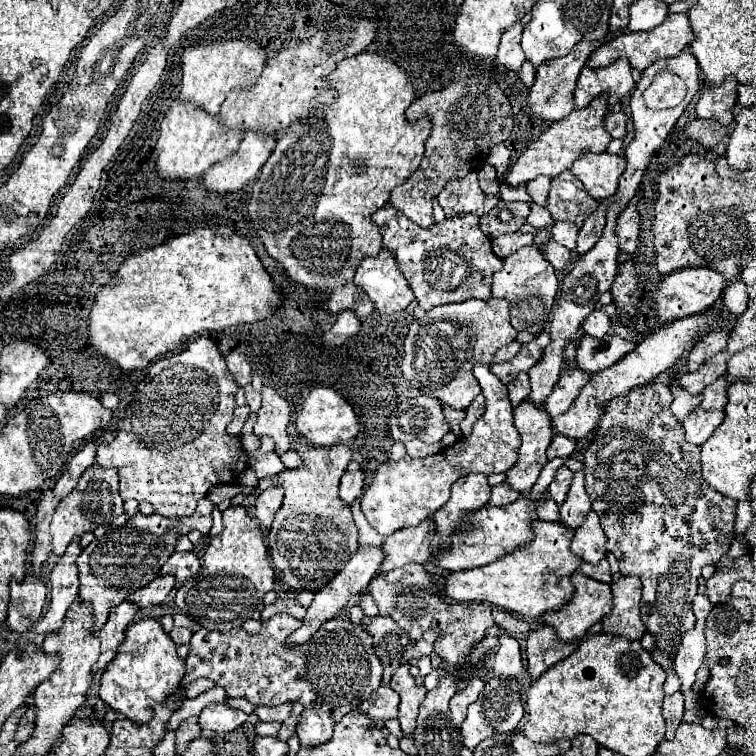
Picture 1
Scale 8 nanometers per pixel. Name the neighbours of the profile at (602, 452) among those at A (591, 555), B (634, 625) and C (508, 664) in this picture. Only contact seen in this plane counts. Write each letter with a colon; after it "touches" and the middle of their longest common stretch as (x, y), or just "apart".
A: touches (602, 528)
B: touches (640, 599)
C: apart

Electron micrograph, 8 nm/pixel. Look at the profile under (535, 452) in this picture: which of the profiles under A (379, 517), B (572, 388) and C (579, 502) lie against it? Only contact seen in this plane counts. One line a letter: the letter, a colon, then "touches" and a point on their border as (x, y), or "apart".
A: touches (520, 439)
B: touches (547, 412)
C: apart

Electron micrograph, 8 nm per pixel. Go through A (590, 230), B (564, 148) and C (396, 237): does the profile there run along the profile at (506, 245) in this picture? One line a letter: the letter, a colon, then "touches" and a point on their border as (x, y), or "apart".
A: apart
B: apart
C: touches (493, 252)

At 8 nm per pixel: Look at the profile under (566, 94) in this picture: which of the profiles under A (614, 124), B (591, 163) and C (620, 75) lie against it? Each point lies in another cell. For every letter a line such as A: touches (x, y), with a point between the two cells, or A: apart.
A: apart
B: apart
C: touches (575, 86)

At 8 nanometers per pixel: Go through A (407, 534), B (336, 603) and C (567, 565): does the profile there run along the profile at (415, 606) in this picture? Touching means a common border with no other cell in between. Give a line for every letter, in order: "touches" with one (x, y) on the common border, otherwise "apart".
A: touches (401, 566)
B: touches (370, 580)
C: touches (473, 601)

